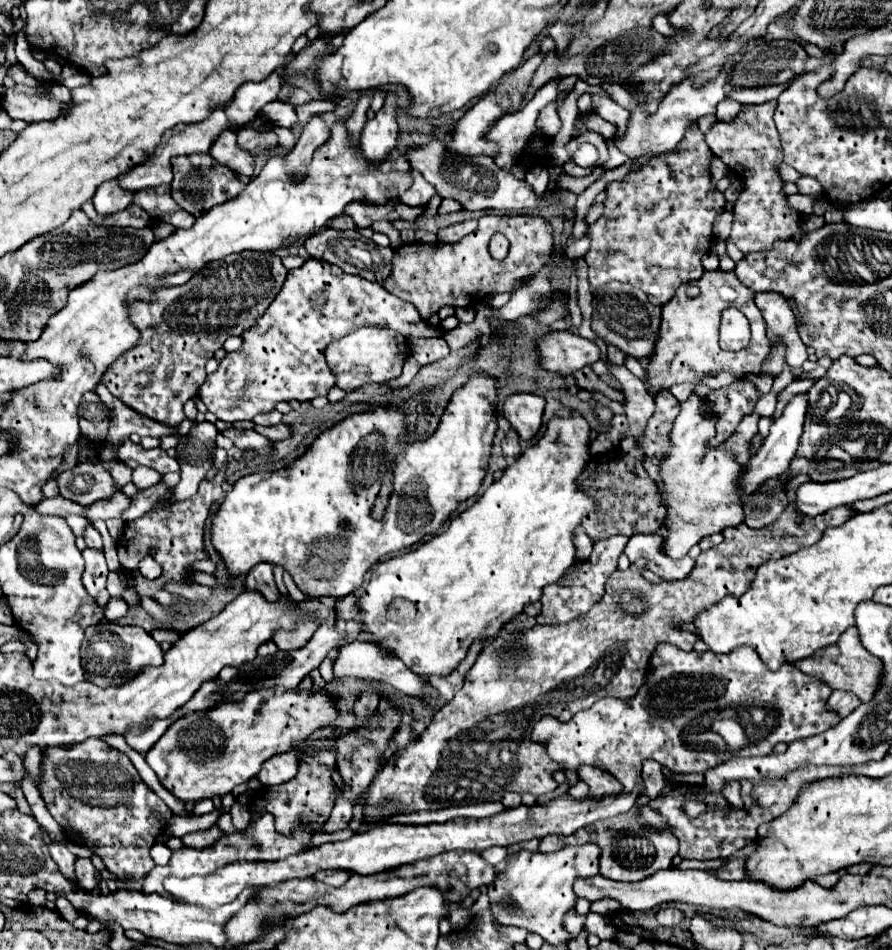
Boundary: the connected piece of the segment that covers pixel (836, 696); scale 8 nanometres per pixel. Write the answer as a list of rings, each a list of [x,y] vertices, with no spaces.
[[[833,690],[831,698],[829,698],[829,702],[827,702],[829,710],[839,712],[841,718],[847,716],[847,714],[849,714],[853,708],[857,708],[859,704],[861,704],[861,700],[859,700],[855,694],[851,694],[851,692],[839,692],[839,690]]]

